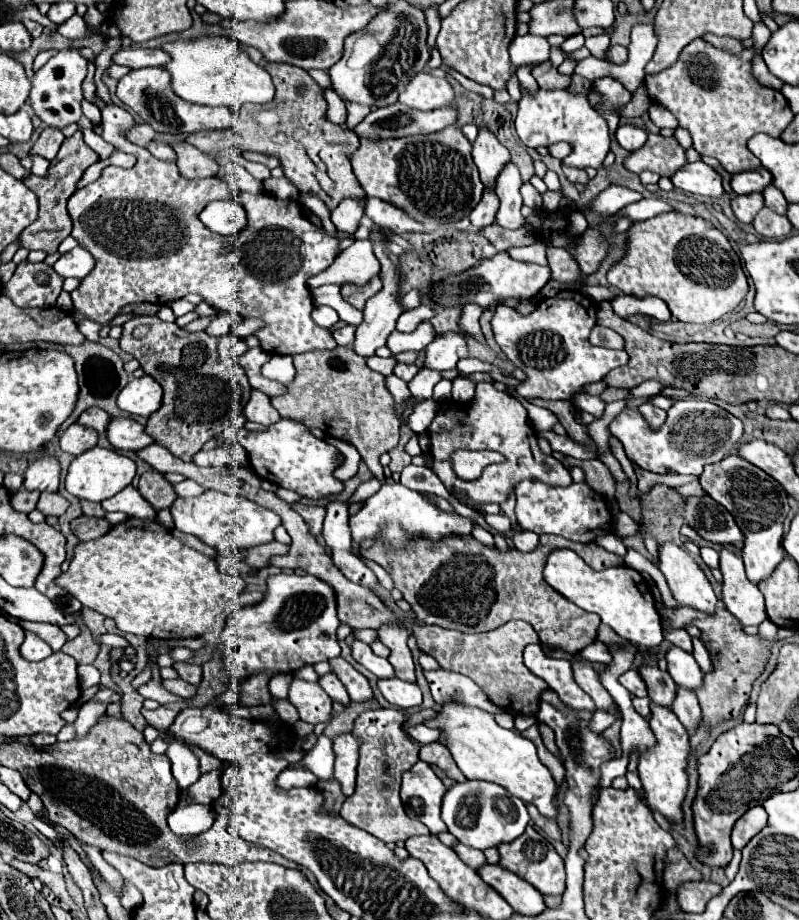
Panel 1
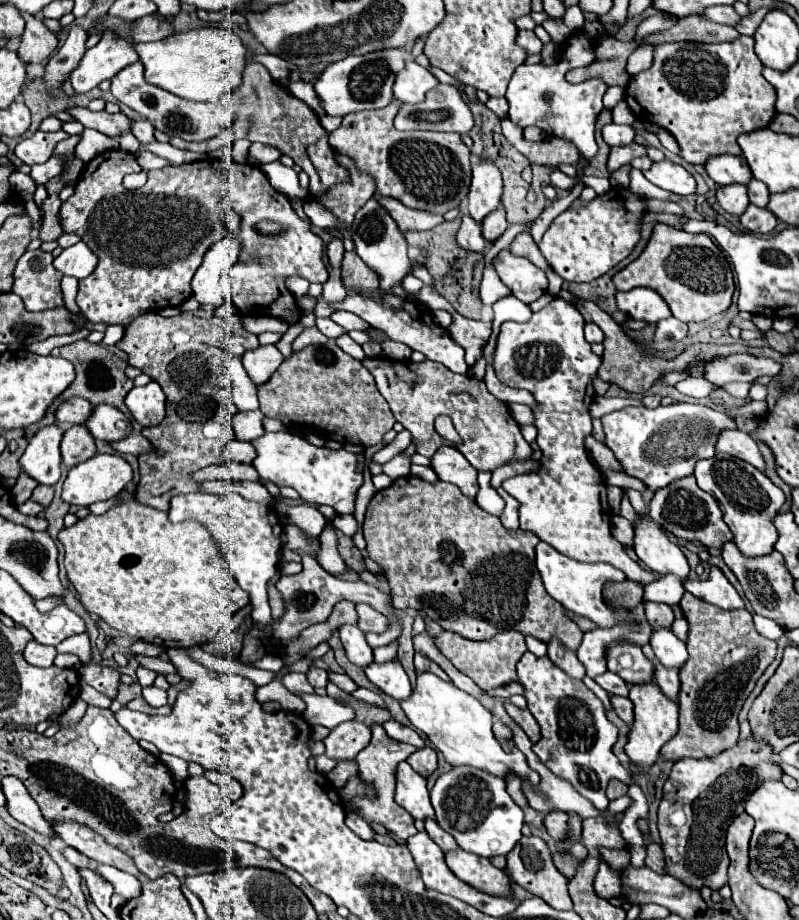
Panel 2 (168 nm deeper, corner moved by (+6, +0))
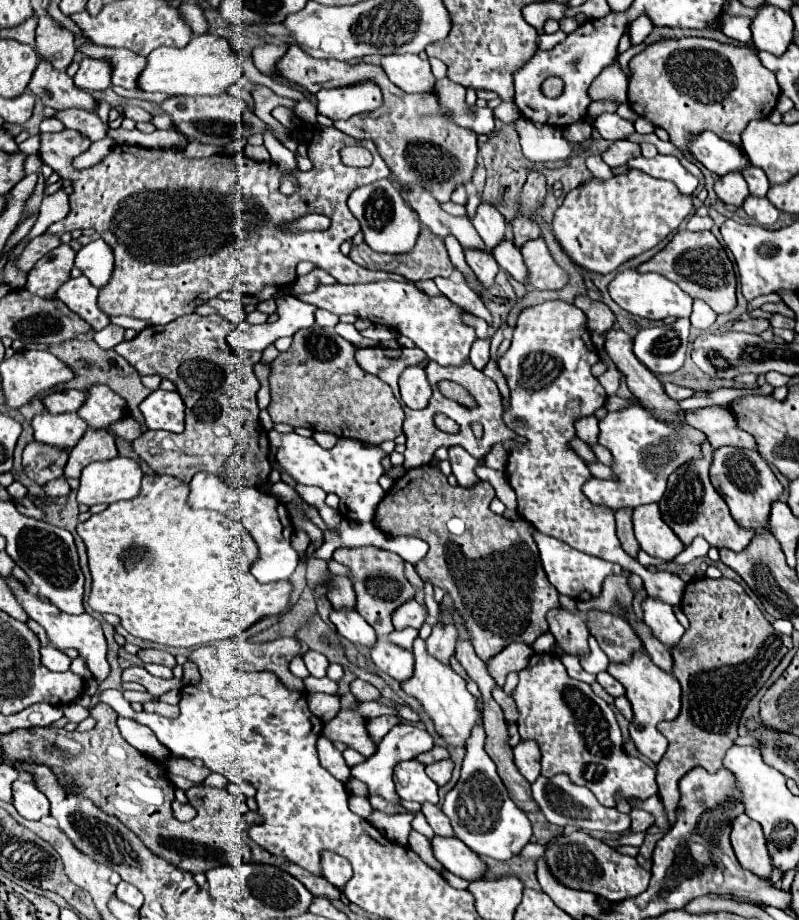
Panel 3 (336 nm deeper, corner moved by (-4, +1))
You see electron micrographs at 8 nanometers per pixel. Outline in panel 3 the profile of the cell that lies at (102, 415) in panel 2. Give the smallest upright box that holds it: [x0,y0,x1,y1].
[78,384,126,428]

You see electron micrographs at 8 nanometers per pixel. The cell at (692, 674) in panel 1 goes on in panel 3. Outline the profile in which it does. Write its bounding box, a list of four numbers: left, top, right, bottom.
[642,596,684,646]

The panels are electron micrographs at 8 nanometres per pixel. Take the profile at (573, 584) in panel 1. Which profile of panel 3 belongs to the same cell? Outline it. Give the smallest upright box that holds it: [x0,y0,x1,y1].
[534,530,622,600]

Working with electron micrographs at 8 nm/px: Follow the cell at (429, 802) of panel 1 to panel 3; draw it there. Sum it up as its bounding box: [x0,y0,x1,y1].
[394,760,438,804]

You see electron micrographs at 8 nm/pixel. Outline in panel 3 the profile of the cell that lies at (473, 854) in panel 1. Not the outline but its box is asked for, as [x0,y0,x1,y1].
[422,804,454,836]

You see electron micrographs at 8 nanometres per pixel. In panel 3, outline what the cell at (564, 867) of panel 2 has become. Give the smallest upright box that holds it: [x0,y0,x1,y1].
[544,830,650,902]

